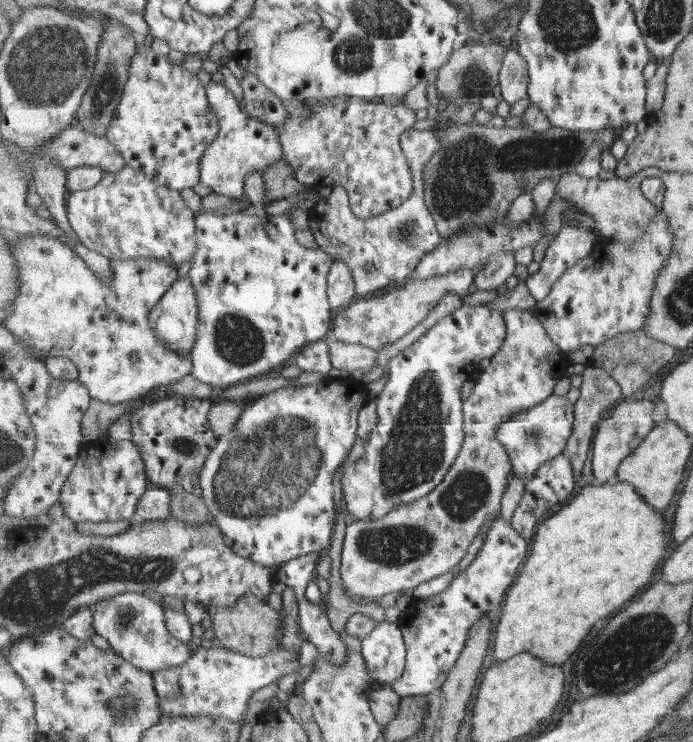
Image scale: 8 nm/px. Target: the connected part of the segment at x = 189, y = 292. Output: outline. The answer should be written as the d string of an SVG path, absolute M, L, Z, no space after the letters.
M185 275L175 282L163 295L162 300L151 309L148 319L159 340L162 340L173 351L184 352L191 357L195 343L198 341L201 320L199 318L198 295L190 276Z

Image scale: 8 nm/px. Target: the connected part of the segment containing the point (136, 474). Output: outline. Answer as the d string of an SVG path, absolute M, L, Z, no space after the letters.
M107 437L86 442L78 464L67 478L60 503L76 522L117 522L136 519L139 503L147 493L146 464L141 448L131 440L113 442Z

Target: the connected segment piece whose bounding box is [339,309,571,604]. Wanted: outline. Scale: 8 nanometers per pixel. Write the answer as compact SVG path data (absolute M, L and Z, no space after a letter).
M507 310L504 317L508 330L506 342L491 359L489 366L479 375L471 395L464 400L466 441L443 483L427 497L410 505L398 506L384 517L374 521L350 519L346 526L339 572L343 586L347 588L346 595L350 602L375 604L389 592L401 590L412 593L424 582L452 571L463 562L482 526L491 517L501 516L499 512L502 508L502 498L513 476L513 465L510 461L511 455L497 441L497 428L499 424L515 418L515 415L521 414L523 410L533 409L553 395L559 378L566 375L565 370L571 363L569 354L551 338L542 320L532 310Z

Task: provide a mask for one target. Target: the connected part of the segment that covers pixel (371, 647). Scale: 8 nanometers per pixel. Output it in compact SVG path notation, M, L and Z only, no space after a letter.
M398 623L378 624L361 642L360 652L366 658L366 671L375 680L391 684L406 670L406 642Z

